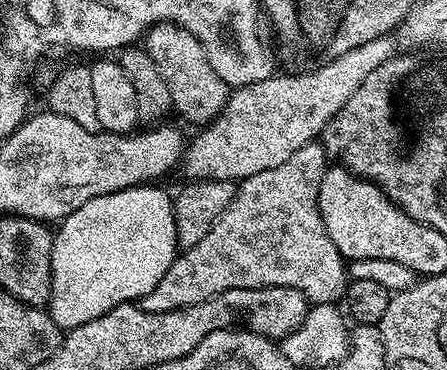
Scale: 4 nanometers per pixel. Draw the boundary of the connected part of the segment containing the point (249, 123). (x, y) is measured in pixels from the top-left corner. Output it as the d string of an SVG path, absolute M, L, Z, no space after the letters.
M392 36L376 37L359 47L351 47L343 55L328 61L326 65L318 65L308 71L285 73L263 79L259 83L242 85L234 88L229 101L221 108L221 114L200 130L197 138L188 142L183 158L183 170L186 178L194 181L231 181L240 183L251 175L259 175L259 171L267 171L271 167L279 167L279 163L287 163L299 147L316 142L325 130L326 123L331 120L355 95L355 91L387 58L394 56L395 41Z

